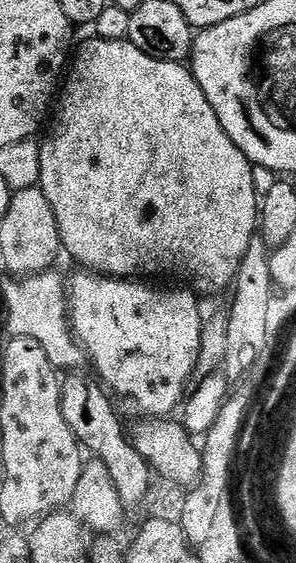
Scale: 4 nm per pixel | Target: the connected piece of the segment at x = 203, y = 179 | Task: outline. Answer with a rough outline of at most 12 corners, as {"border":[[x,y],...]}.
{"border":[[90,38],[40,187],[115,278],[235,283],[256,168],[185,63]]}

